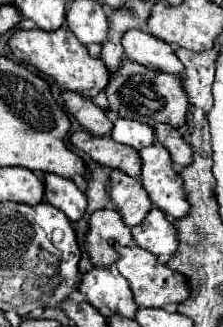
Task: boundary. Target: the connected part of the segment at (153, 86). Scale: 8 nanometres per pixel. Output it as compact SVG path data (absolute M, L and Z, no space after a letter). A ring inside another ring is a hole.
M124 60L124 68L112 74L110 84L106 86L106 96L108 96L110 110L116 110L120 118L154 126L156 140L170 152L174 164L178 166L192 164L192 146L186 144L182 132L176 130L186 124L186 114L188 114L188 94L182 88L182 82L178 80L178 76L156 72L156 70L144 68L142 64Z

